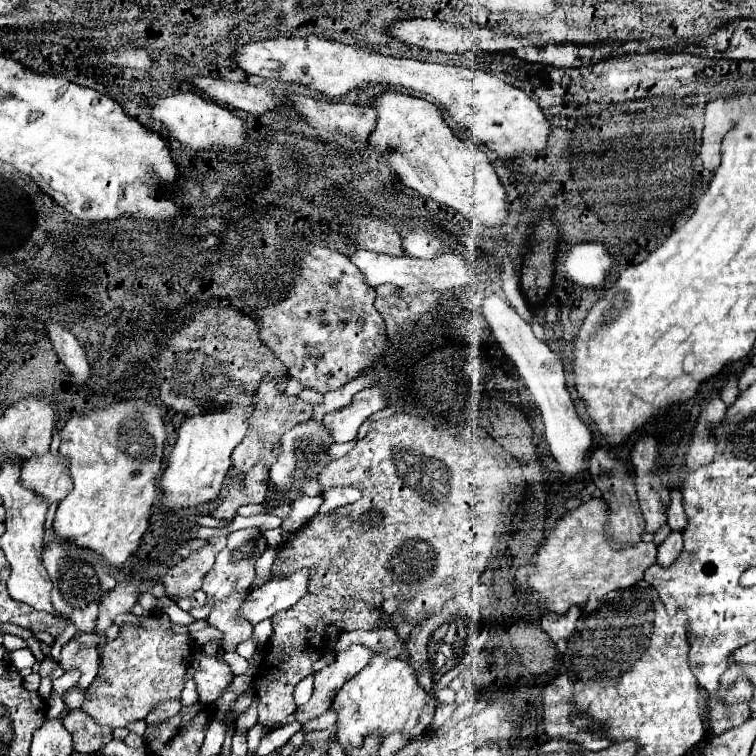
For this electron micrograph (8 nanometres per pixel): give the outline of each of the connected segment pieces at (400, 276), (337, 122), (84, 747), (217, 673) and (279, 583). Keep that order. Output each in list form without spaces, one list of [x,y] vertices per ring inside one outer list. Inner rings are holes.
[[[357,249],[351,257],[353,257],[353,263],[359,267],[359,271],[363,273],[369,287],[377,287],[385,283],[391,283],[397,287],[405,287],[409,283],[429,283],[433,289],[451,289],[455,285],[463,285],[463,283],[467,285],[467,271],[469,271],[469,281],[475,281],[475,269],[467,263],[465,257],[457,257],[457,255],[443,255],[433,261],[425,261],[425,259],[409,257],[409,255],[393,257],[385,253]]]
[[[295,95],[295,99],[291,99],[297,109],[301,109],[303,115],[309,117],[309,123],[315,131],[315,135],[323,141],[335,141],[341,147],[347,147],[351,151],[363,149],[367,137],[371,135],[375,121],[377,121],[377,113],[373,107],[363,107],[357,103],[345,103],[345,101],[331,101],[331,99],[313,99],[307,95]],[[351,137],[355,137],[351,141]]]
[[[81,709],[69,711],[69,715],[63,719],[65,727],[73,733],[73,749],[81,755],[95,753],[103,743],[109,743],[113,739],[113,731],[95,723],[91,715],[87,715]]]
[[[195,649],[195,659],[199,663],[199,669],[195,673],[199,701],[211,705],[225,693],[225,689],[233,681],[233,673],[221,657],[205,655],[201,649]]]
[[[297,571],[295,575],[287,575],[287,579],[271,579],[263,587],[257,587],[245,605],[241,607],[241,615],[251,623],[259,623],[267,617],[273,617],[279,611],[293,607],[309,587],[311,571]]]

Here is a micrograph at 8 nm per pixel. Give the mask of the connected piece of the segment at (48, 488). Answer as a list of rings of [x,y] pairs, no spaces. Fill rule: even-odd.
[[[50,452],[40,457],[25,459],[23,471],[21,471],[21,483],[25,487],[37,491],[45,499],[49,499],[49,503],[59,503],[73,487],[69,476],[68,460],[59,455],[51,455]]]

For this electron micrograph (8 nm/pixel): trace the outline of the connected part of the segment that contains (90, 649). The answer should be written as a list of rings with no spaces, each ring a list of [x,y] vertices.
[[[69,641],[67,645],[63,645],[59,665],[65,671],[77,667],[81,671],[81,679],[79,679],[77,687],[87,689],[99,673],[99,647],[83,645],[81,641]]]

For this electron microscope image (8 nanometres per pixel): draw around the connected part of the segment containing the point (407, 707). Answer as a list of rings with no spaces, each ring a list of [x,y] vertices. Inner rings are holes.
[[[377,653],[371,663],[351,681],[347,681],[333,699],[331,707],[339,713],[339,731],[335,739],[339,739],[345,751],[359,747],[363,743],[363,737],[367,737],[371,731],[379,731],[383,737],[391,735],[393,731],[401,731],[407,739],[417,739],[433,721],[437,705],[439,703],[435,695],[429,695],[427,691],[423,691],[423,687],[419,687],[417,671],[415,667],[411,667],[409,659]]]

